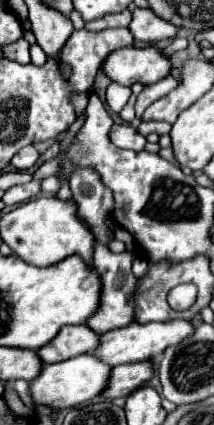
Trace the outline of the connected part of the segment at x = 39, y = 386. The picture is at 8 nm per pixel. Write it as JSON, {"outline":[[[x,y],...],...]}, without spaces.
{"outline":[[[78,355],[74,359],[44,365],[42,375],[32,381],[30,391],[32,391],[32,397],[36,403],[48,405],[50,409],[66,409],[66,407],[80,405],[80,403],[100,395],[108,385],[110,373],[112,373],[112,367],[104,361],[100,361],[96,355]]]}

